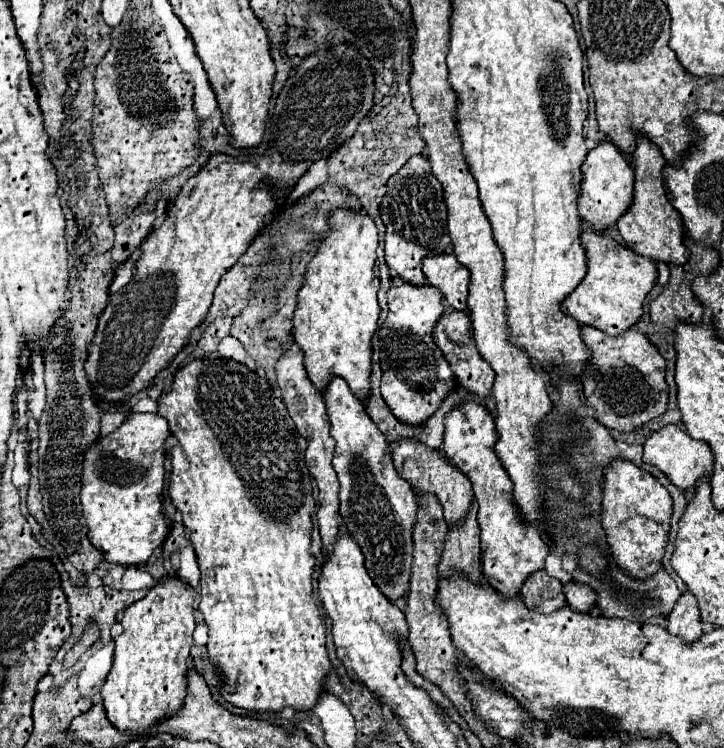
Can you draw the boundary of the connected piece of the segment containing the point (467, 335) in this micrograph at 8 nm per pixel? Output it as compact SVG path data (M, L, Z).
M450 312L450 314L444 314L440 316L440 320L436 322L436 328L434 328L434 340L438 344L438 348L442 350L444 358L450 362L450 368L456 376L456 380L466 388L470 390L472 394L476 396L488 396L492 384L494 384L494 370L492 366L480 356L474 340L472 340L472 322L470 322L470 316L466 312Z

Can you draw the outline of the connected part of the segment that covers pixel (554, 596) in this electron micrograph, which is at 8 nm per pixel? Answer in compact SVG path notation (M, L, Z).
M546 570L532 572L532 576L526 578L520 594L528 608L538 608L544 614L550 614L566 604L562 582L552 578Z

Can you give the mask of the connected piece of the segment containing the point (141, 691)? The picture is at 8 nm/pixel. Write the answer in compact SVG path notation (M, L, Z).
M166 574L148 594L128 606L120 620L124 632L116 638L114 664L102 686L108 720L124 732L146 732L164 716L172 716L186 696L186 668L194 632L194 602L198 592L180 576Z

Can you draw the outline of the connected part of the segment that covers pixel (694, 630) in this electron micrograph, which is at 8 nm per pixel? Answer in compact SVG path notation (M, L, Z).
M684 592L668 616L668 632L680 636L686 644L692 644L702 634L702 618L698 612L698 602L690 592Z

